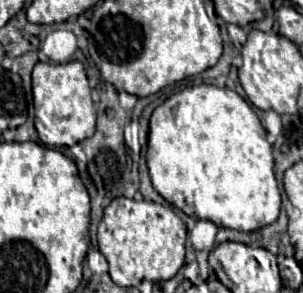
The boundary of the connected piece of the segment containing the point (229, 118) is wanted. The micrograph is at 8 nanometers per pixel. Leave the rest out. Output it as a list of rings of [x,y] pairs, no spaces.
[[[211,84],[189,86],[169,96],[151,114],[147,141],[147,166],[153,188],[175,208],[191,218],[215,222],[219,228],[255,232],[279,216],[281,196],[273,174],[273,148],[253,108],[229,88]]]

